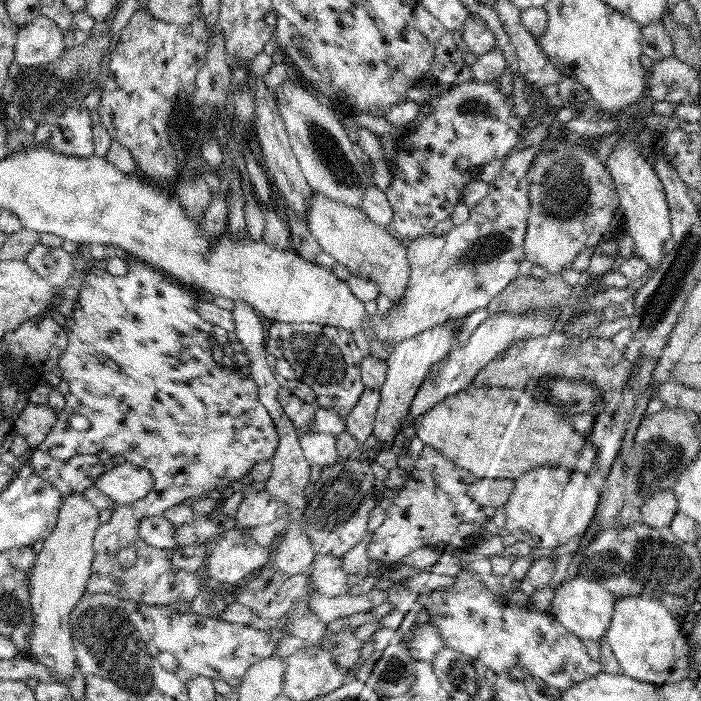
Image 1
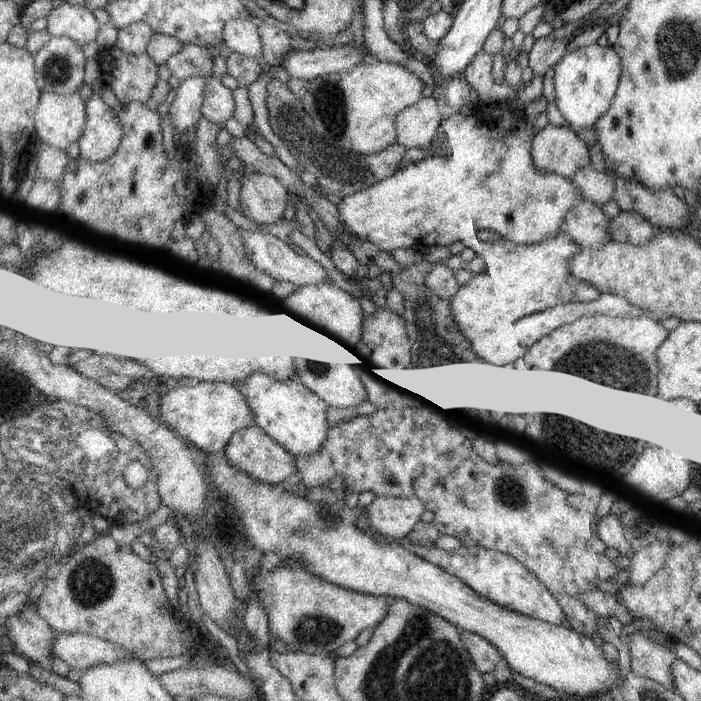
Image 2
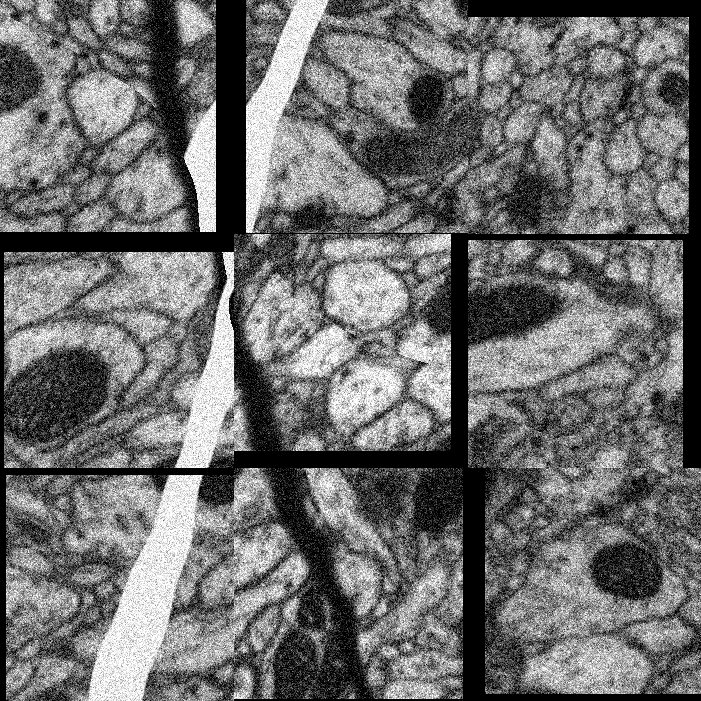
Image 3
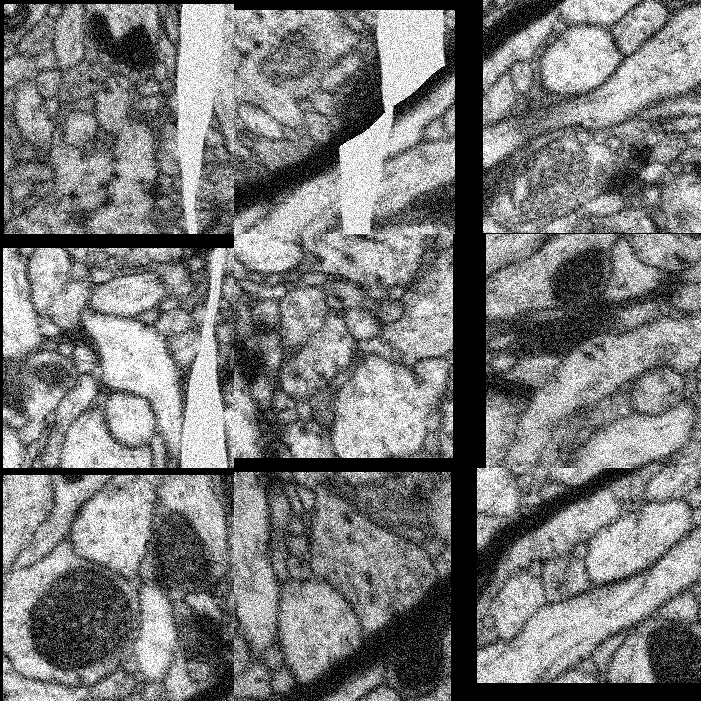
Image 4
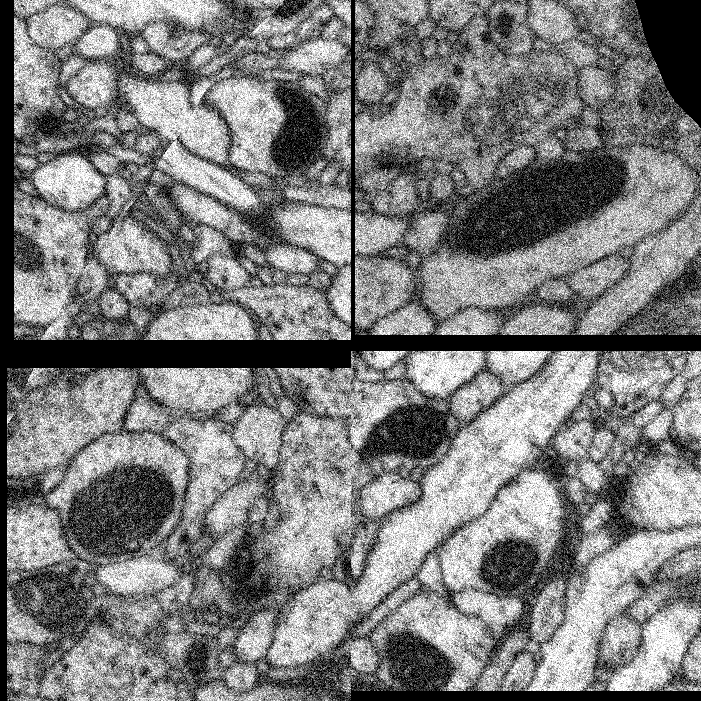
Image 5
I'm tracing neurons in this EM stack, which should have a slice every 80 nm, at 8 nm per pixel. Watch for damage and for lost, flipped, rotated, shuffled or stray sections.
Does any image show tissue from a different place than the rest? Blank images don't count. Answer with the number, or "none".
1

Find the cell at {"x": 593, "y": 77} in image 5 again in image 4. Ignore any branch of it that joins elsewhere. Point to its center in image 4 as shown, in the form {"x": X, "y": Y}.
{"x": 260, "y": 121}

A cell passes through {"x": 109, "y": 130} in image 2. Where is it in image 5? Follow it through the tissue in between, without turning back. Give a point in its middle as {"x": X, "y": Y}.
{"x": 508, "y": 34}

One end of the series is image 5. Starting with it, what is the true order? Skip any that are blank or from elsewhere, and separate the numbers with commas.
5, 4, 2, 3

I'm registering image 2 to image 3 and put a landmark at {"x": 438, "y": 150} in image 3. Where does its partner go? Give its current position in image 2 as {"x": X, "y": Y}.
{"x": 313, "y": 151}

